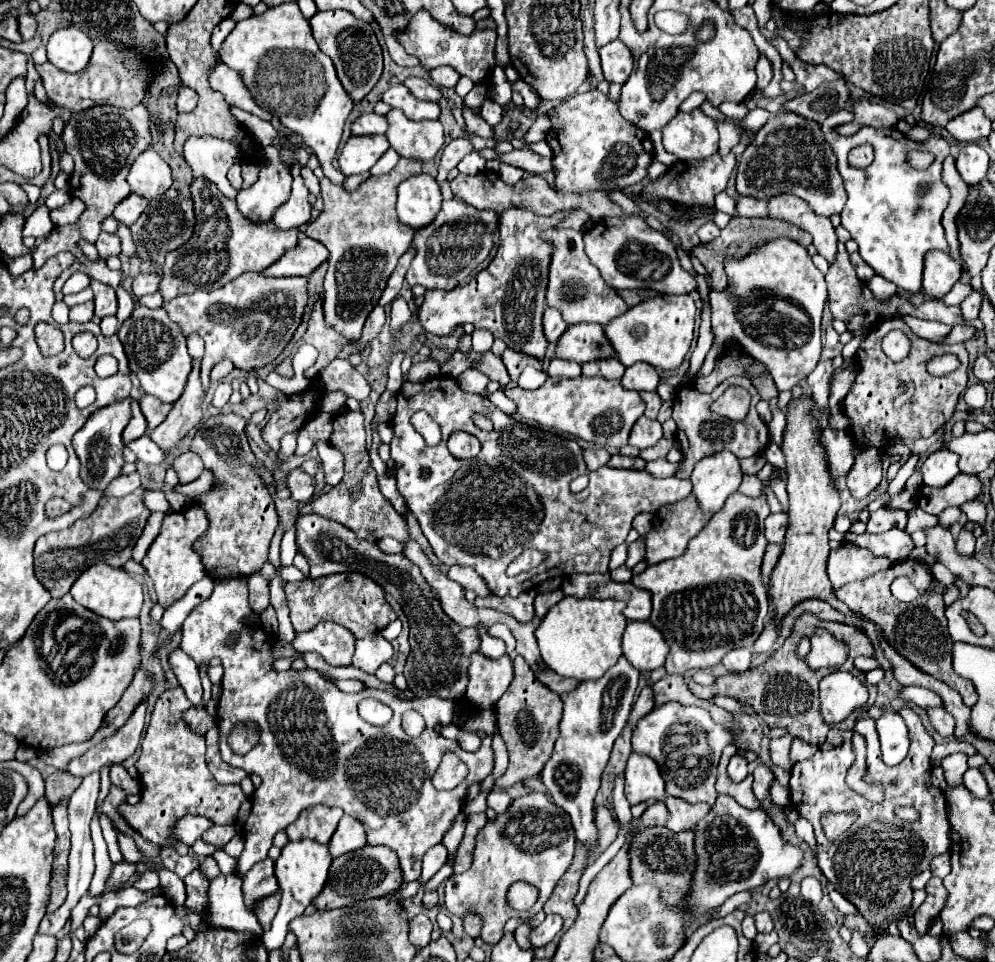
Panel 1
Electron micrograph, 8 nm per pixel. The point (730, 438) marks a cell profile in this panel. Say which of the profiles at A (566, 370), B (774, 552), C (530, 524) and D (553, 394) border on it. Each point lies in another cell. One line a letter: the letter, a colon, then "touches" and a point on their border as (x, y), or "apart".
A: apart
B: apart
C: touches (680, 477)
D: apart

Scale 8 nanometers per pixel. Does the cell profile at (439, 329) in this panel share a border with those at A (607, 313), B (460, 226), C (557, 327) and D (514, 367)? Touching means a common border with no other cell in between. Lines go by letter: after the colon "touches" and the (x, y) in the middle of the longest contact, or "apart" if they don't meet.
A: touches (551, 260)
B: touches (449, 289)
C: touches (543, 327)
D: touches (524, 352)

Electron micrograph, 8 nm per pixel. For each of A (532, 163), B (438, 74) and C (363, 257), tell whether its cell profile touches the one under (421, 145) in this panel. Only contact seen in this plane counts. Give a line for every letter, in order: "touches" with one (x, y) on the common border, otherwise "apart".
A: apart
B: apart
C: touches (411, 159)

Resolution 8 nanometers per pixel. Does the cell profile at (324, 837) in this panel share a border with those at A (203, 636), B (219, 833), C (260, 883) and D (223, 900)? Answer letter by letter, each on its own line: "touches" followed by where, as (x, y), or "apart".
A: touches (315, 805)
B: apart
C: apart
D: apart

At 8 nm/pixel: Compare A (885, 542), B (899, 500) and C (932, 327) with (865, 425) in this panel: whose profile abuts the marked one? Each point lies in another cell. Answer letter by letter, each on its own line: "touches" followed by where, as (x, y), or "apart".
A: apart
B: apart
C: touches (916, 334)

